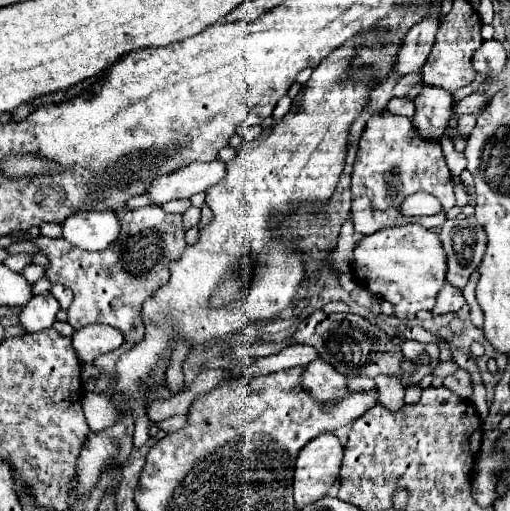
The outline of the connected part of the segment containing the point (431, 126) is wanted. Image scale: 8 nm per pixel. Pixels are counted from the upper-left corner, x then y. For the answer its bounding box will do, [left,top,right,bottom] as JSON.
[413,86,453,140]

